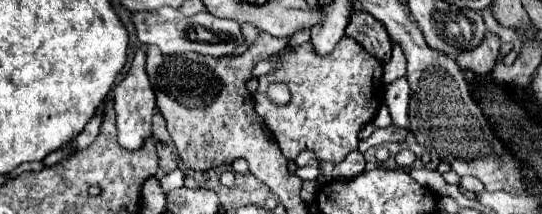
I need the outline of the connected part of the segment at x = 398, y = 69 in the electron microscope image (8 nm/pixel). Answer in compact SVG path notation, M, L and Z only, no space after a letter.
M393 45L393 53L391 53L391 59L389 63L385 63L385 73L383 73L383 83L389 85L393 79L397 77L405 77L405 55L401 53L399 45Z

